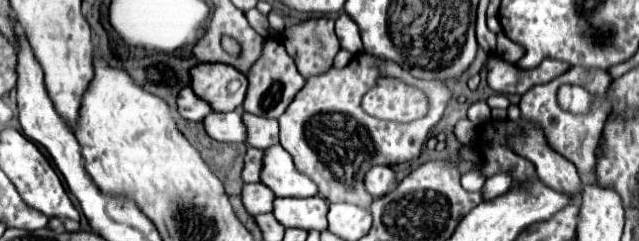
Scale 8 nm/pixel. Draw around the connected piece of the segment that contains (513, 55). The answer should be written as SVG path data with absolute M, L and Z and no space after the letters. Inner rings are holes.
M497 33L497 55L501 55L505 61L517 63L523 57L523 47L515 41L511 41L505 33Z

